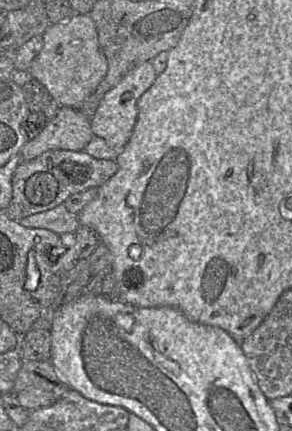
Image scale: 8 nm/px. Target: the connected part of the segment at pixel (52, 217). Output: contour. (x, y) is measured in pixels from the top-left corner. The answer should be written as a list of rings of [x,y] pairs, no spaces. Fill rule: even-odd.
[[[60,204],[45,212],[33,214],[18,221],[26,228],[41,228],[58,235],[75,233],[80,226],[78,214],[70,213],[64,204]]]

